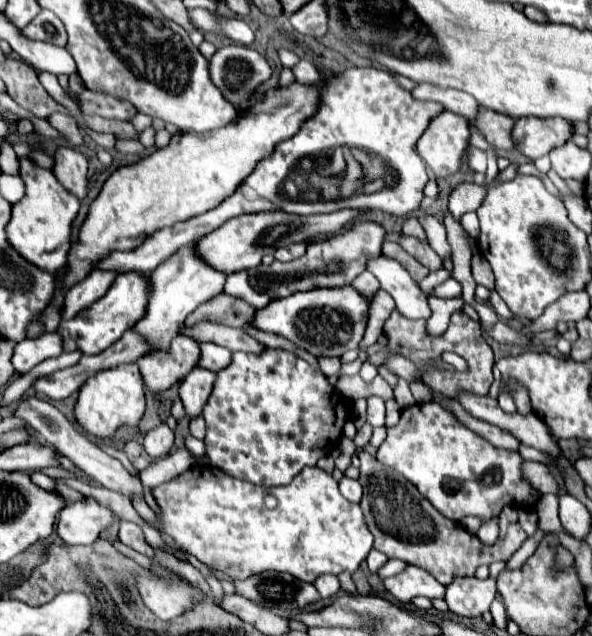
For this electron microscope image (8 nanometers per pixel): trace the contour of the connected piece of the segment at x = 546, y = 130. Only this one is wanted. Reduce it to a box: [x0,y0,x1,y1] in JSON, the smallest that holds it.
[514,118,572,160]

